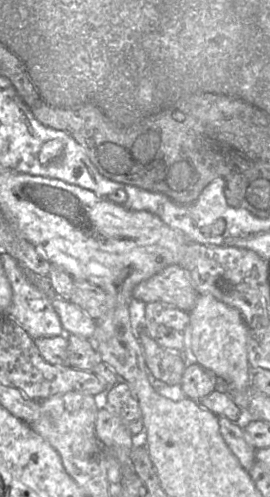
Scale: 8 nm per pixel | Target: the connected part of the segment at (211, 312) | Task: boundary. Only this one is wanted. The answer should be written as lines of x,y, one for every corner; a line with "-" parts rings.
199,294
189,315
184,334
185,351
182,354
187,360
213,371
236,389
249,387
253,370
248,362
247,327
240,312
211,294

